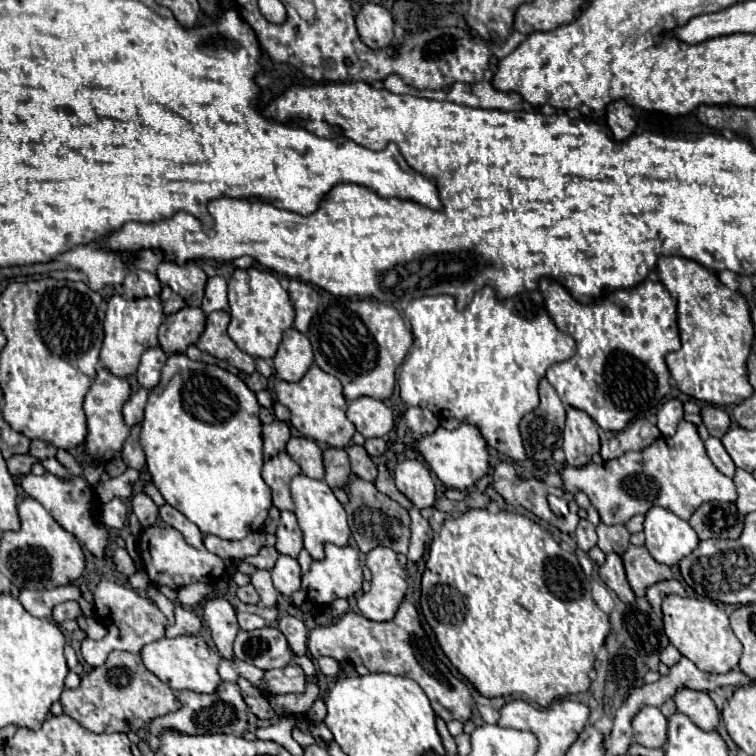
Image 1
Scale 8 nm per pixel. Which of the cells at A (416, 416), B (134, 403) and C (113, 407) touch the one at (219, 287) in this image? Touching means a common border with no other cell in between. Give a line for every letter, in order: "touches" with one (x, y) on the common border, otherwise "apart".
A: apart
B: apart
C: apart

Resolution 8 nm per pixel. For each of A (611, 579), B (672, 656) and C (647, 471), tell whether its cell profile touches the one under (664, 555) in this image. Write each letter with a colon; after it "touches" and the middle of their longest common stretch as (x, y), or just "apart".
A: apart
B: apart
C: touches (668, 511)

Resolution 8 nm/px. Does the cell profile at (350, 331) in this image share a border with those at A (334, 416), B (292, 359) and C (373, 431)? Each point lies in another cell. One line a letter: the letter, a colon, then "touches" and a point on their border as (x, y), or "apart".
A: touches (335, 376)
B: touches (311, 346)
C: touches (368, 397)

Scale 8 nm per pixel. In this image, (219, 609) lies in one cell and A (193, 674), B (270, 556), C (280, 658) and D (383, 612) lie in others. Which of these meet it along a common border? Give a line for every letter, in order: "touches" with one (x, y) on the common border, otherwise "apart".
A: touches (218, 651)
B: apart
C: touches (232, 643)
D: apart

